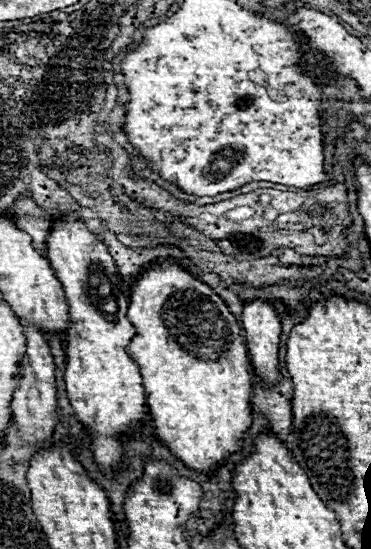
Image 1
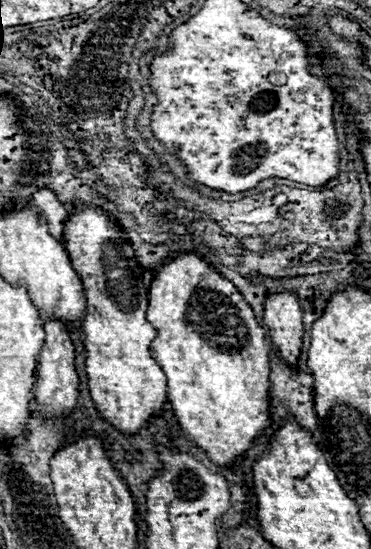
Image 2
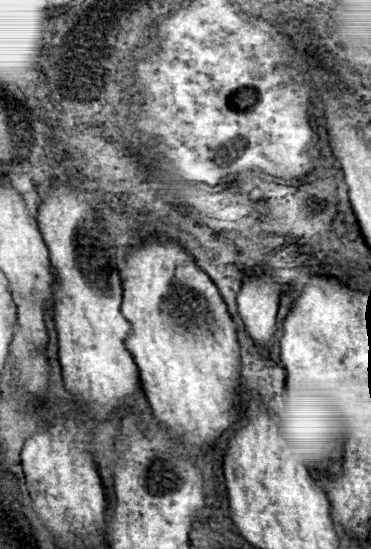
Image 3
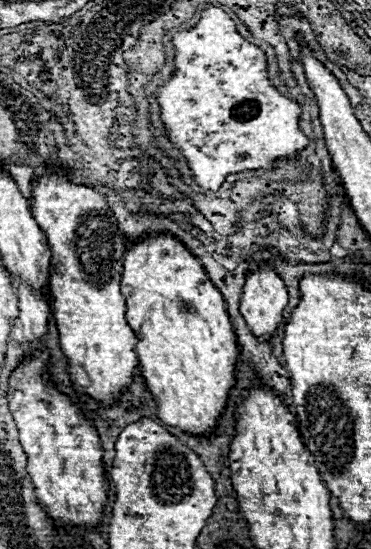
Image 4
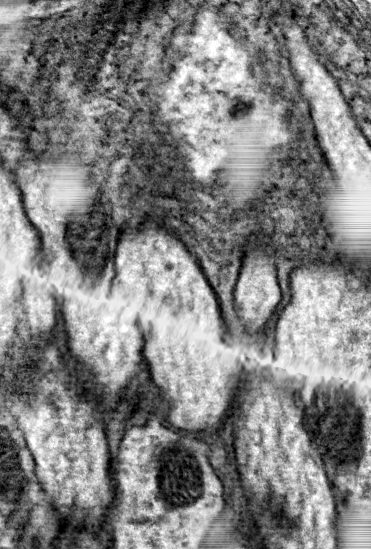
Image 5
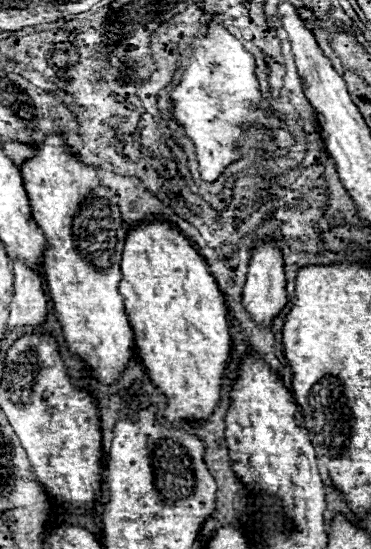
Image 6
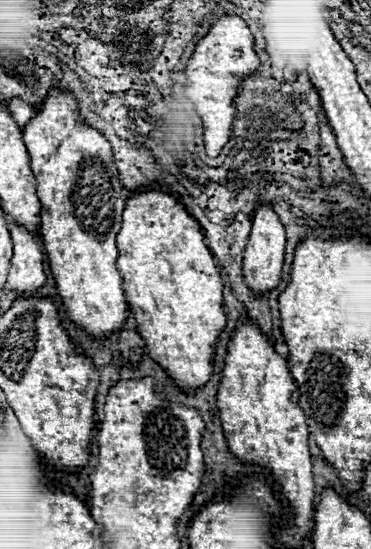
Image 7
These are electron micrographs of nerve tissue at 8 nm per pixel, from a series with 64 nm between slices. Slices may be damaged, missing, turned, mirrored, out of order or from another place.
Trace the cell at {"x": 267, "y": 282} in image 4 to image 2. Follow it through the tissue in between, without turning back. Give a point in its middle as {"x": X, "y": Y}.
{"x": 284, "y": 316}

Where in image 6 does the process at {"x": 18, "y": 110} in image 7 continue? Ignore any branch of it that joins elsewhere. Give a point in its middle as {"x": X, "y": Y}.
{"x": 20, "y": 152}

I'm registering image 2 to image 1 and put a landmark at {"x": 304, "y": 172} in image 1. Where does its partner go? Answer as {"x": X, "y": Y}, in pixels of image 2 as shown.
{"x": 324, "y": 170}

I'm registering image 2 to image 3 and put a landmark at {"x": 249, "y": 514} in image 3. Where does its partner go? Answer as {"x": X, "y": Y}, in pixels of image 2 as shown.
{"x": 279, "y": 519}

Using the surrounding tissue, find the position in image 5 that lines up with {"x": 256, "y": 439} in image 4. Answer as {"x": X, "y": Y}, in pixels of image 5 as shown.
{"x": 263, "y": 442}

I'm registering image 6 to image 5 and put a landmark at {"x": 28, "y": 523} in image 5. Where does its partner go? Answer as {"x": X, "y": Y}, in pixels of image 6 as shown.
{"x": 21, "y": 520}

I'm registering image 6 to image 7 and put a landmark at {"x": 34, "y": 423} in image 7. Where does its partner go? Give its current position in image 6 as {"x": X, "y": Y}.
{"x": 41, "y": 452}

